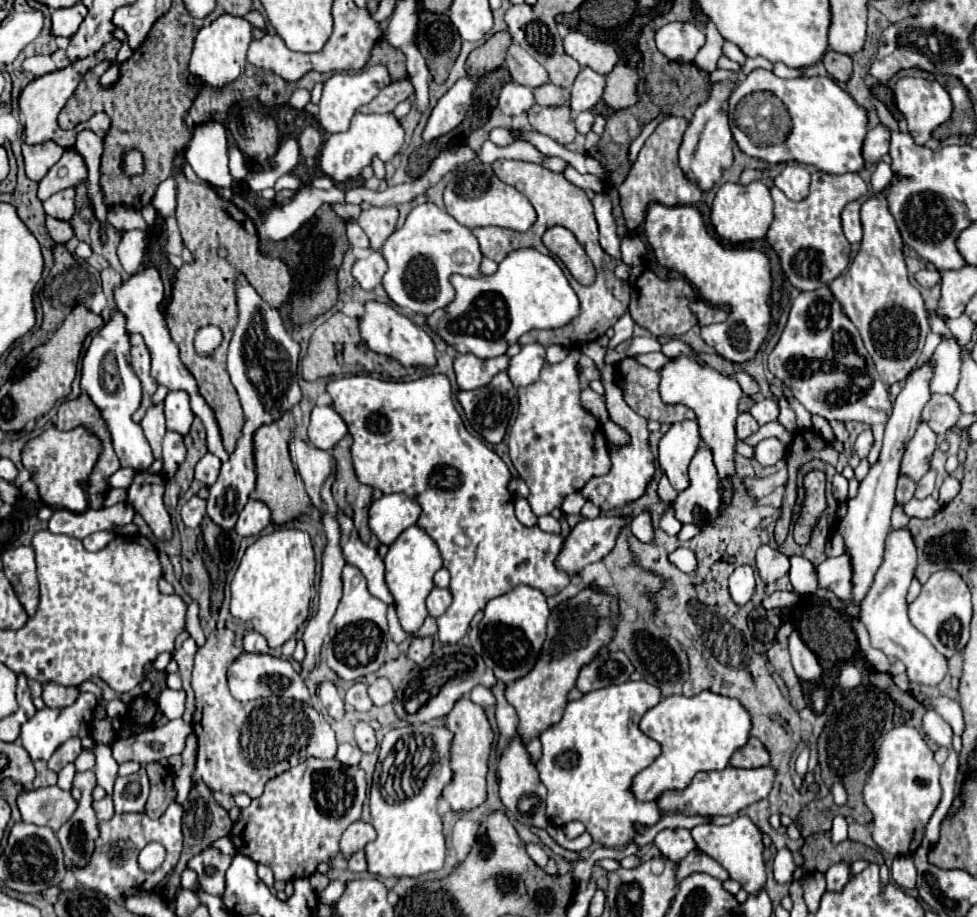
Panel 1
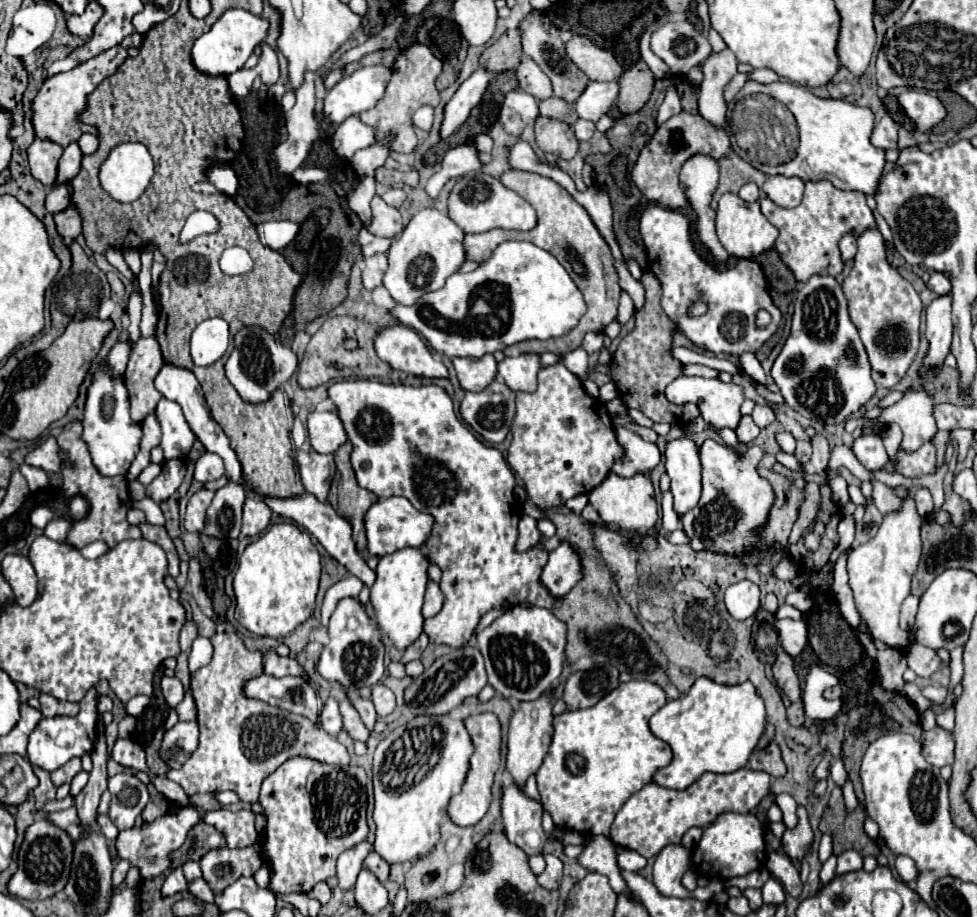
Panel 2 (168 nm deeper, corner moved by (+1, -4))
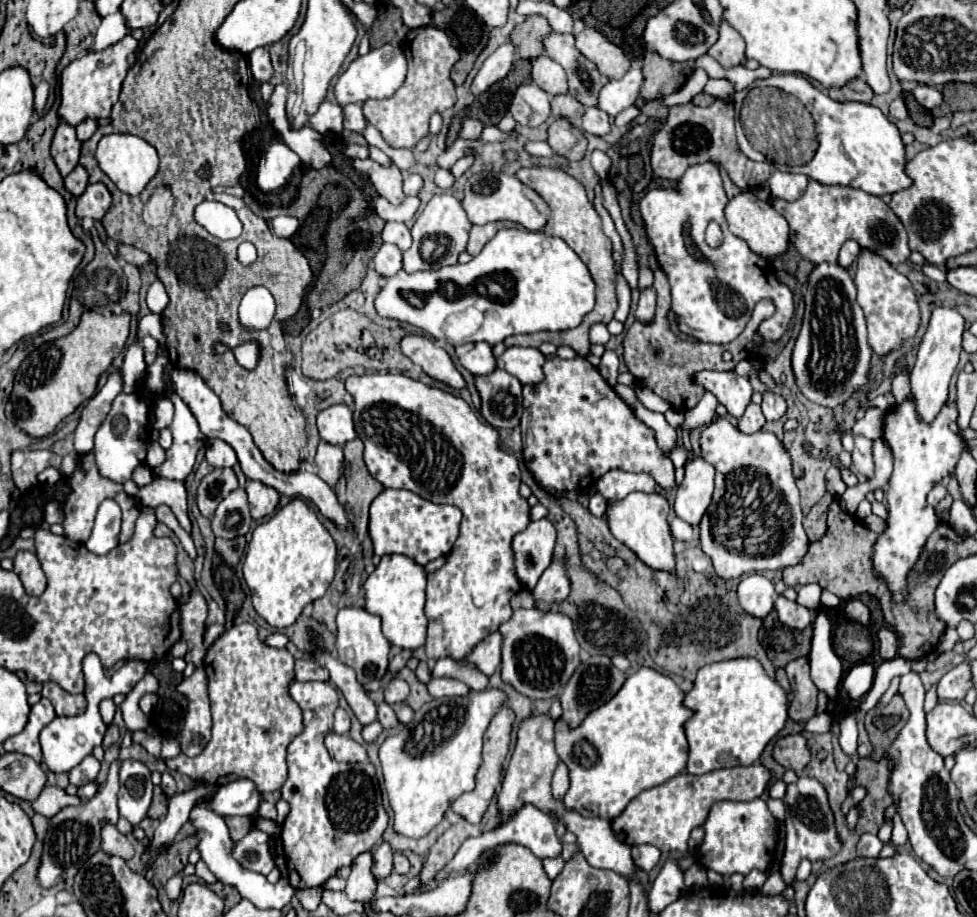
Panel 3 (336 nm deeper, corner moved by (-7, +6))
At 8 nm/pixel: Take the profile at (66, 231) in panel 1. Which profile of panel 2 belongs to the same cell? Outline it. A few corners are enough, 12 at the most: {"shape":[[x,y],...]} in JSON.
{"shape":[[74,206],[54,214],[62,238],[76,238],[82,230]]}

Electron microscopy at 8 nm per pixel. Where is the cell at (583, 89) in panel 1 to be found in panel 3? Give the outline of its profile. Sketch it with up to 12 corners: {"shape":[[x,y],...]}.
{"shape":[[642,59],[600,90],[598,108],[612,118],[638,100]]}

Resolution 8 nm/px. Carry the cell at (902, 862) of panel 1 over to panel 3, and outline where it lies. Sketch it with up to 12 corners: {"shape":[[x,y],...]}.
{"shape":[[898,812],[891,841],[895,846],[907,842],[908,834]]}

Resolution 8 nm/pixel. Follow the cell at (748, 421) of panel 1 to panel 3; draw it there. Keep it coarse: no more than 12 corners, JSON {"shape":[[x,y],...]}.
{"shape":[[750,404],[738,420],[738,430],[754,434],[762,430],[764,418],[758,404]]}

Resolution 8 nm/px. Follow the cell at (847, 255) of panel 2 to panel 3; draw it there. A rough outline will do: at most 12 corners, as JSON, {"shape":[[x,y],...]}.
{"shape":[[852,240],[840,248],[838,264],[842,268],[858,258],[860,246]]}

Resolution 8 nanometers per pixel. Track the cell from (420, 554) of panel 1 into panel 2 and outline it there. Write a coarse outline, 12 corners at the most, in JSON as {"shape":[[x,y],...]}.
{"shape":[[406,546],[382,556],[370,600],[400,650],[424,626],[428,558]]}

